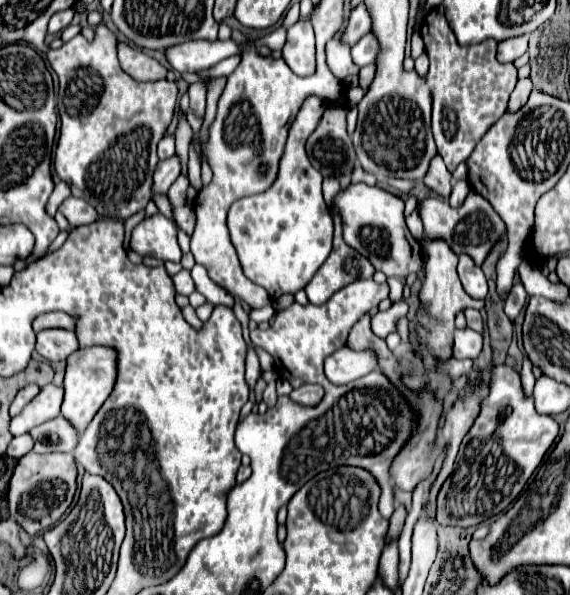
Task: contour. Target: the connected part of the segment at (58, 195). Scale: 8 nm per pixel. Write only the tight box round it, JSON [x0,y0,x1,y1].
[47,181,71,217]

